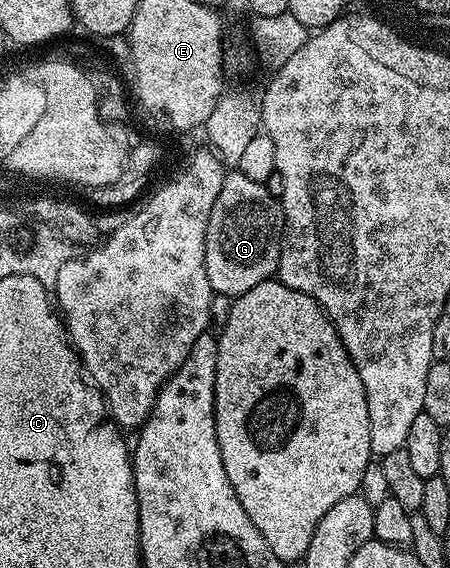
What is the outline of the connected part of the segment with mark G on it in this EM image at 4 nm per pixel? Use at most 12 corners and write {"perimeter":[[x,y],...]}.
{"perimeter":[[227,171],[208,218],[210,289],[233,298],[278,270],[279,201]]}

